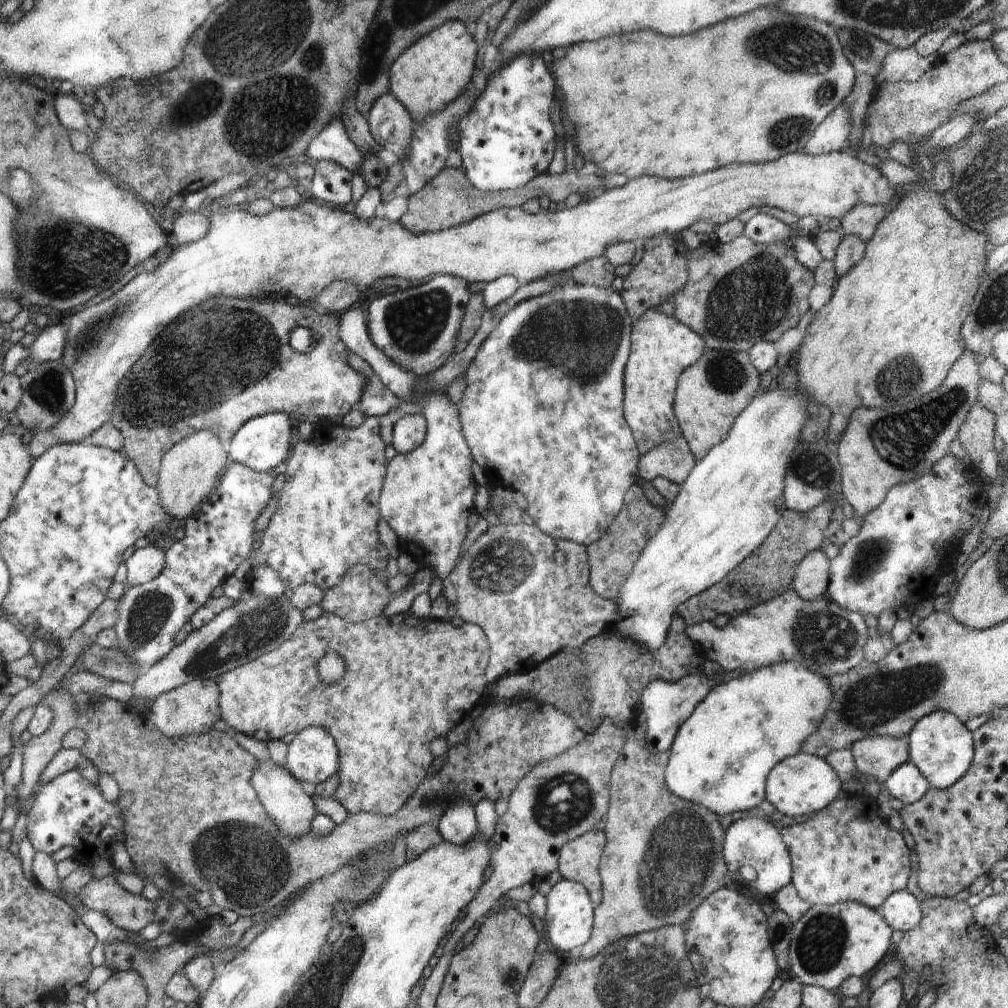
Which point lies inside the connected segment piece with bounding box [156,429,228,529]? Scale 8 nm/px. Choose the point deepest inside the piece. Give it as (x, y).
(188, 471)

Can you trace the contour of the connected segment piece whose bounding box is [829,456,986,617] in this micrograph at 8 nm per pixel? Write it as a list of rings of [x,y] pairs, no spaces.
[[[954,456],[942,458],[933,467],[932,472],[914,481],[904,482],[894,486],[885,498],[885,502],[872,513],[864,517],[862,528],[857,536],[850,538],[844,546],[840,547],[840,554],[834,558],[832,576],[830,578],[830,599],[838,602],[845,610],[854,610],[858,614],[872,614],[879,617],[882,612],[892,608],[892,612],[900,610],[900,606],[916,604],[924,596],[928,596],[930,582],[936,582],[936,568],[946,558],[948,548],[956,540],[972,532],[974,518],[980,518],[980,510],[986,504],[986,492],[980,484],[974,482],[974,472],[964,466],[968,462]]]

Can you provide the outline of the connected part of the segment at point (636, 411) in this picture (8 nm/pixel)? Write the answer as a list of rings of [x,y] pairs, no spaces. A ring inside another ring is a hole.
[[[648,309],[639,319],[634,319],[634,354],[629,354],[630,366],[626,366],[626,422],[634,426],[634,438],[645,455],[666,441],[675,441],[682,436],[674,412],[674,399],[680,374],[704,356],[705,339],[683,322],[676,322],[674,316],[656,309]]]

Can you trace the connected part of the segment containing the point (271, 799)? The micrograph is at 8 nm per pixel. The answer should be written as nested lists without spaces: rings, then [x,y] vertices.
[[[270,759],[262,761],[257,772],[253,774],[252,782],[261,806],[265,808],[266,814],[273,820],[278,830],[291,837],[308,834],[310,822],[316,817],[316,803],[313,796],[306,794],[299,780],[293,777],[285,765],[278,766]]]

